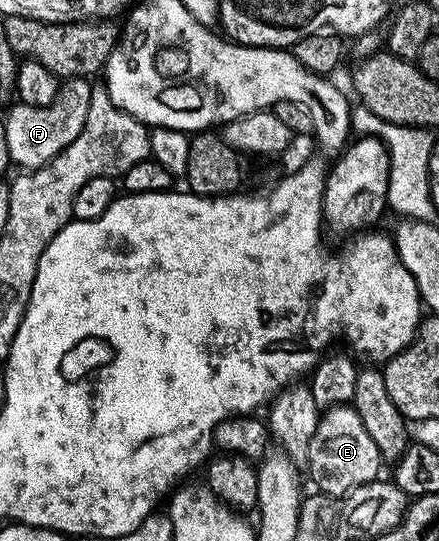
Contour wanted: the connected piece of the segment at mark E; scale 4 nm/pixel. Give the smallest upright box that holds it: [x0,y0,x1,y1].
[307,405,382,495]

